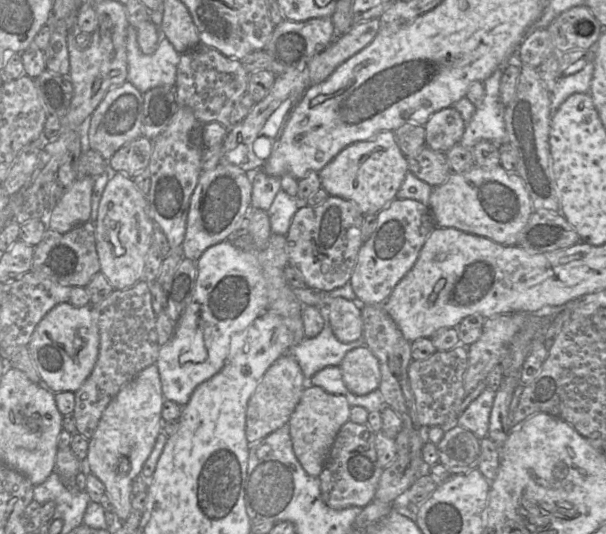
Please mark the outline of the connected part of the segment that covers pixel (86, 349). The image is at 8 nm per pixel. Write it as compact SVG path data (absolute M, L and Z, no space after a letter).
M70 302L53 307L38 323L28 344L42 382L53 393L75 393L93 371L99 347L100 333L92 307L75 307Z

